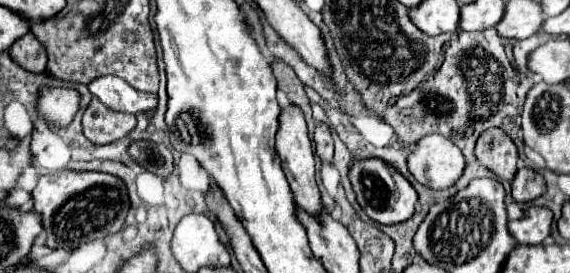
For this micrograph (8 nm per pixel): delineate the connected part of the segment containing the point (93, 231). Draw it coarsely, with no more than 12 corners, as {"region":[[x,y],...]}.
{"region":[[43,175],[31,191],[47,247],[117,233],[129,213],[121,179]]}

